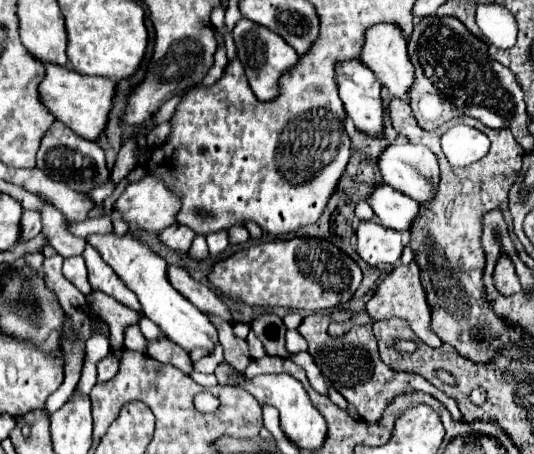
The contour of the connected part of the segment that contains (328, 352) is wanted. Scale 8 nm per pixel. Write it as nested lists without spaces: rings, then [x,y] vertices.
[[[334,309],[328,314],[310,314],[302,320],[298,326],[298,332],[306,338],[308,342],[308,352],[312,354],[314,362],[320,366],[322,374],[332,382],[332,386],[346,398],[352,408],[358,410],[360,416],[364,416],[366,422],[376,422],[386,406],[386,402],[400,392],[412,392],[412,390],[424,390],[438,398],[448,412],[452,414],[454,420],[462,420],[462,414],[452,398],[448,398],[442,390],[432,386],[424,376],[420,374],[406,374],[406,372],[394,372],[390,366],[386,366],[380,356],[378,356],[378,346],[376,338],[372,334],[372,324],[366,326],[354,326],[340,338],[330,338],[328,336],[328,327],[330,321],[346,322],[352,317],[352,312],[346,309]]]

